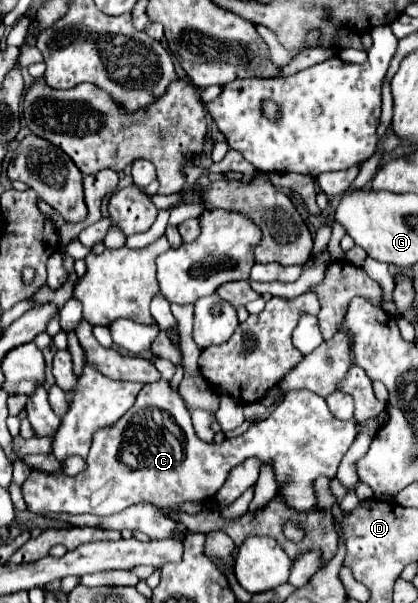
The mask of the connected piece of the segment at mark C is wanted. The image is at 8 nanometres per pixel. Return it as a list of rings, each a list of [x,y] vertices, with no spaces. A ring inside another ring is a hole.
[[[161,379],[155,383],[143,385],[133,407],[117,423],[113,423],[109,427],[101,427],[93,433],[93,443],[91,443],[91,451],[87,457],[87,471],[83,471],[75,477],[69,477],[65,473],[31,471],[31,475],[23,483],[21,491],[23,491],[23,499],[29,493],[29,499],[25,499],[27,509],[37,515],[43,515],[43,513],[113,515],[139,501],[149,501],[155,507],[179,507],[183,501],[211,499],[219,491],[219,487],[225,483],[229,469],[233,465],[241,463],[247,457],[259,457],[261,461],[273,461],[277,483],[279,483],[279,493],[285,497],[285,501],[289,505],[293,505],[297,511],[309,511],[315,503],[315,495],[311,489],[313,479],[317,479],[321,475],[335,477],[337,467],[339,467],[343,455],[353,445],[357,433],[359,433],[357,423],[335,419],[331,415],[331,411],[327,409],[327,403],[323,397],[319,397],[307,389],[297,389],[297,391],[285,393],[283,401],[269,413],[269,417],[251,425],[243,435],[225,439],[223,443],[205,443],[195,435],[193,425],[191,425],[191,413],[187,411],[183,399],[177,395],[175,389],[169,387],[167,381]]]

